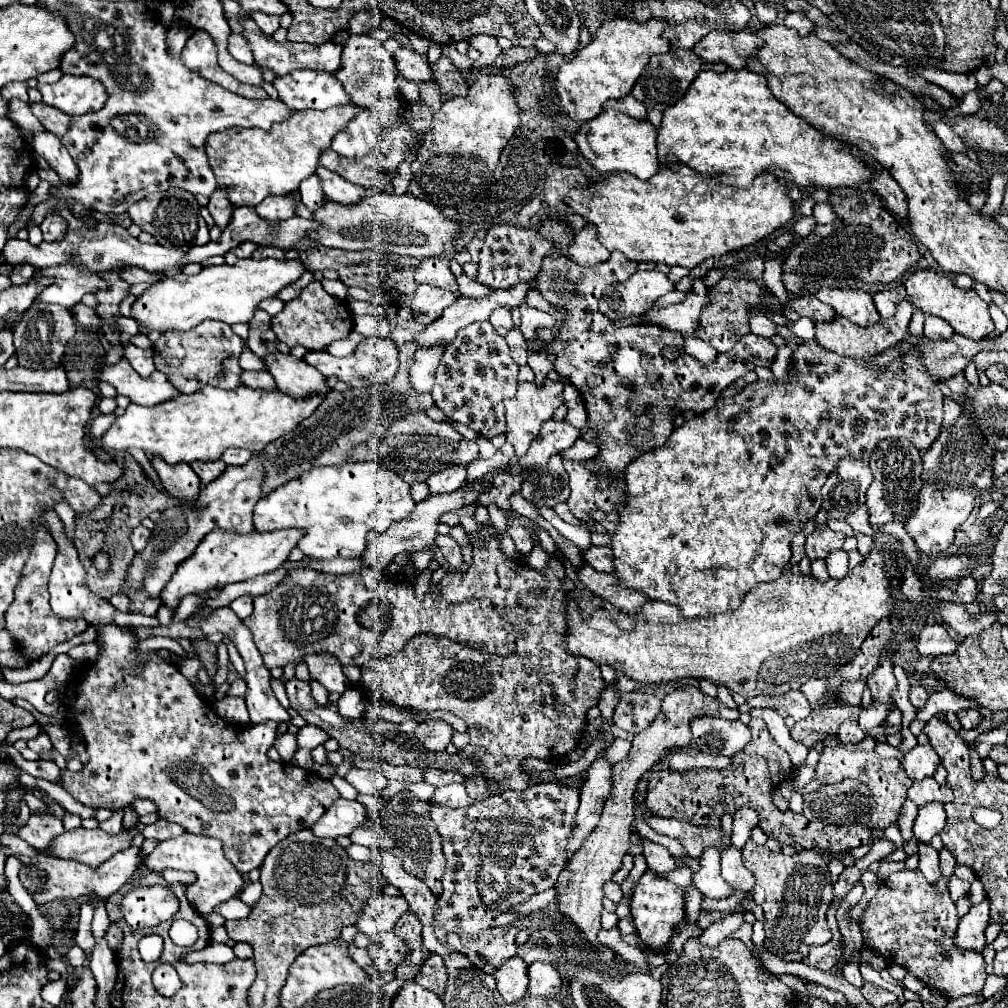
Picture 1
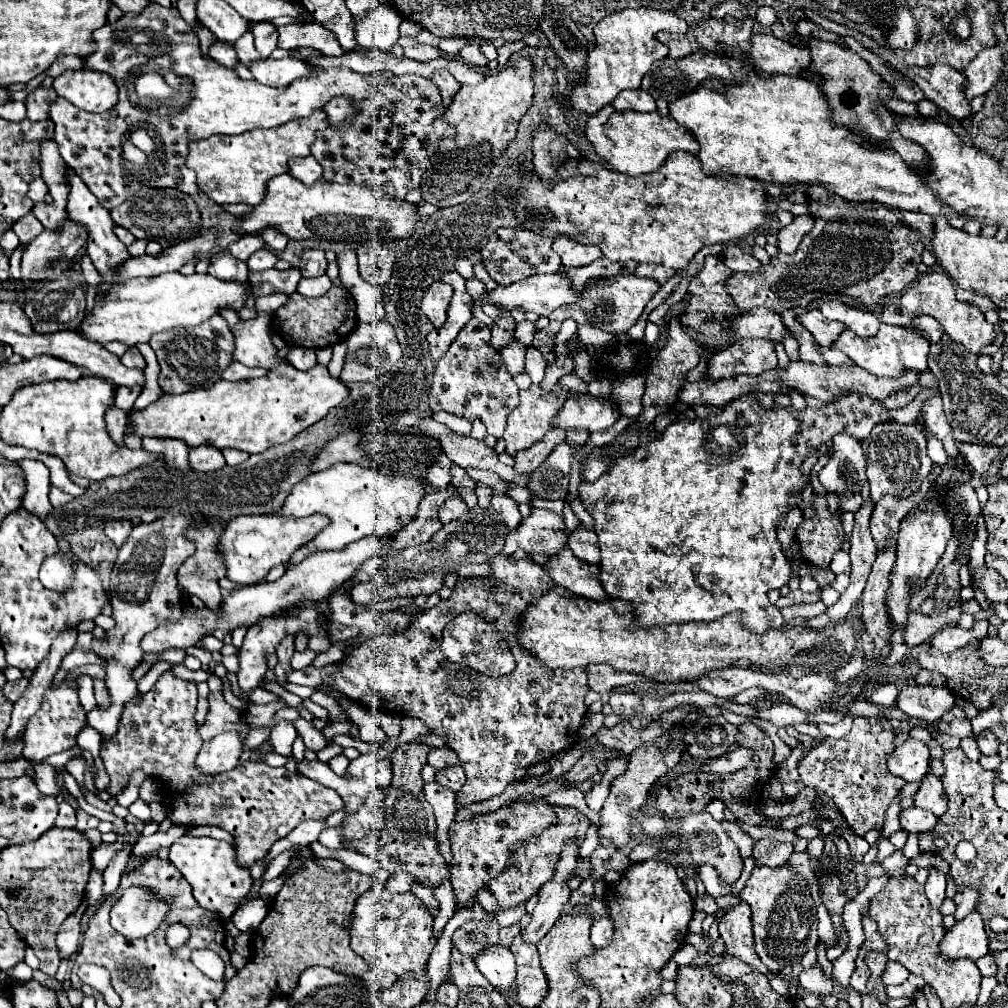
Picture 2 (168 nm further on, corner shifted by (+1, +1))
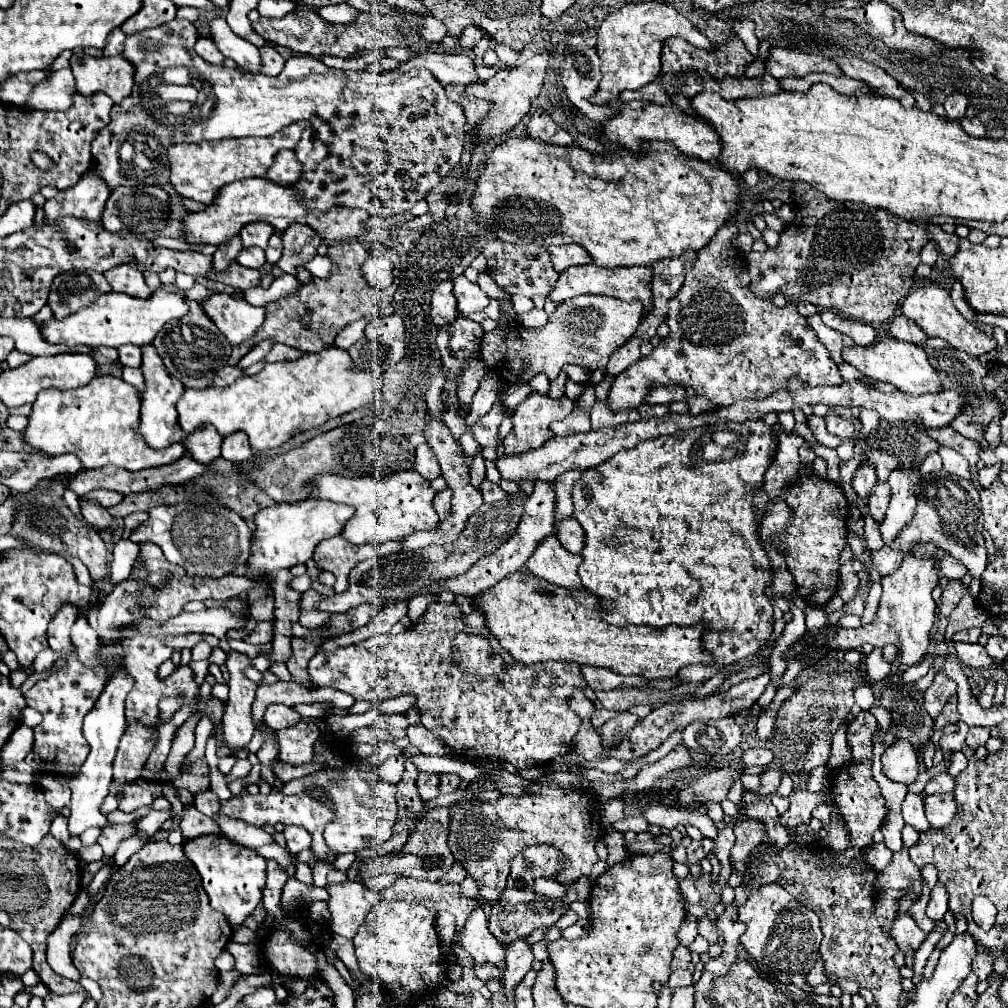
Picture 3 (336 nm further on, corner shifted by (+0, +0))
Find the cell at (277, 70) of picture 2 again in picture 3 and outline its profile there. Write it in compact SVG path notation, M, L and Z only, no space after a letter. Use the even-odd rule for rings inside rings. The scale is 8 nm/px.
M224 18L210 20L210 38L214 40L216 48L224 54L224 58L232 58L242 70L246 72L260 72L260 54L254 44L236 36Z

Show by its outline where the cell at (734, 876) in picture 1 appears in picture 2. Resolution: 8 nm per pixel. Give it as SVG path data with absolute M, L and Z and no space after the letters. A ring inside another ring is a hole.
M701 865L701 879L705 883L705 889L709 895L713 897L721 897L721 895L733 895L733 889L729 887L723 887L721 885L721 877L719 873L711 867L711 865Z

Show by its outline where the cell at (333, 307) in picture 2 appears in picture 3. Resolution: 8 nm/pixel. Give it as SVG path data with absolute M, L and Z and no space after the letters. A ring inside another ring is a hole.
M342 242L328 248L328 258L334 264L328 278L314 278L308 284L302 284L298 292L278 298L266 304L266 320L256 330L256 334L244 340L240 346L232 348L232 356L228 364L236 364L252 346L262 340L274 340L278 344L292 346L302 352L318 352L324 346L332 344L338 330L346 324L360 318L374 318L382 312L382 290L374 290L368 286L366 278L360 276L360 266L374 254L394 254L394 246L382 250L378 242Z

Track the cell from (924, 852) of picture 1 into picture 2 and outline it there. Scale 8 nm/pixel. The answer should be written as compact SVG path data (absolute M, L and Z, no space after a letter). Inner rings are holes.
M929 867L929 877L925 883L925 895L931 901L931 905L937 905L937 909L941 907L943 899L945 899L945 873L937 867Z

